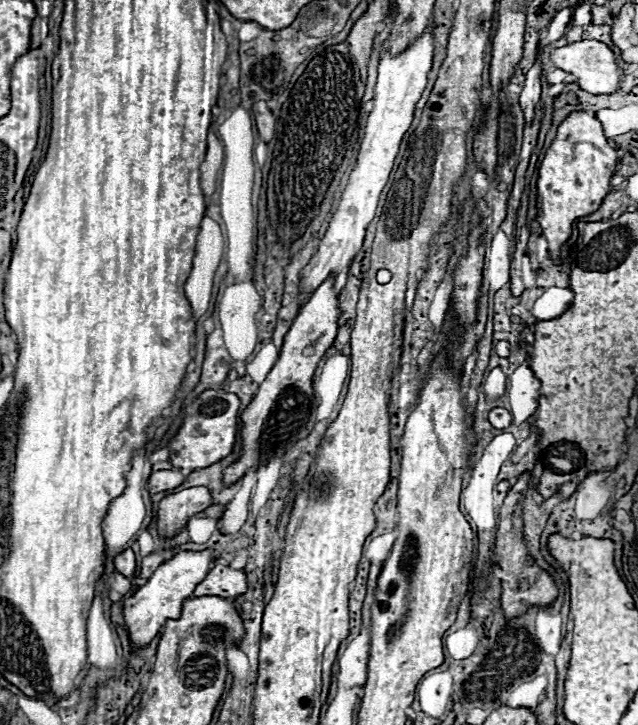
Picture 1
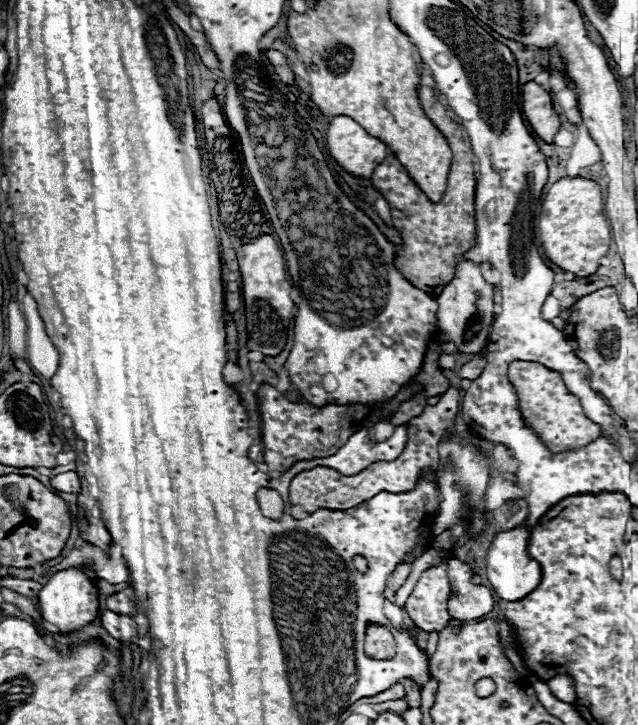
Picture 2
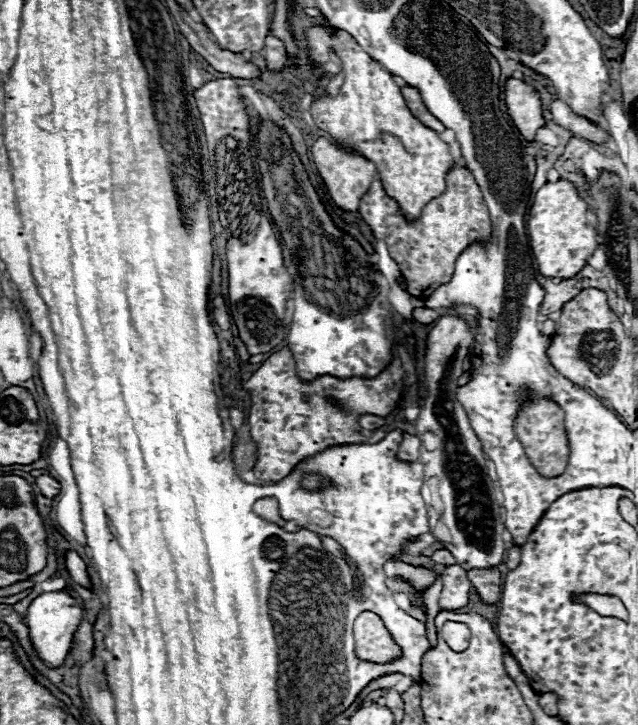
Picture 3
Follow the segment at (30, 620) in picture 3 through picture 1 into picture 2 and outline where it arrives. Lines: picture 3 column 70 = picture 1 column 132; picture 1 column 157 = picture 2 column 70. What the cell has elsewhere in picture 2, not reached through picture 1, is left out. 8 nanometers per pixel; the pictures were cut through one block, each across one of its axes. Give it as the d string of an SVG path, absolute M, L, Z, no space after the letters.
M60 570L56 572L40 590L38 604L44 622L50 622L58 628L58 634L74 634L78 628L90 624L96 618L98 590L92 584L92 578L84 570Z

